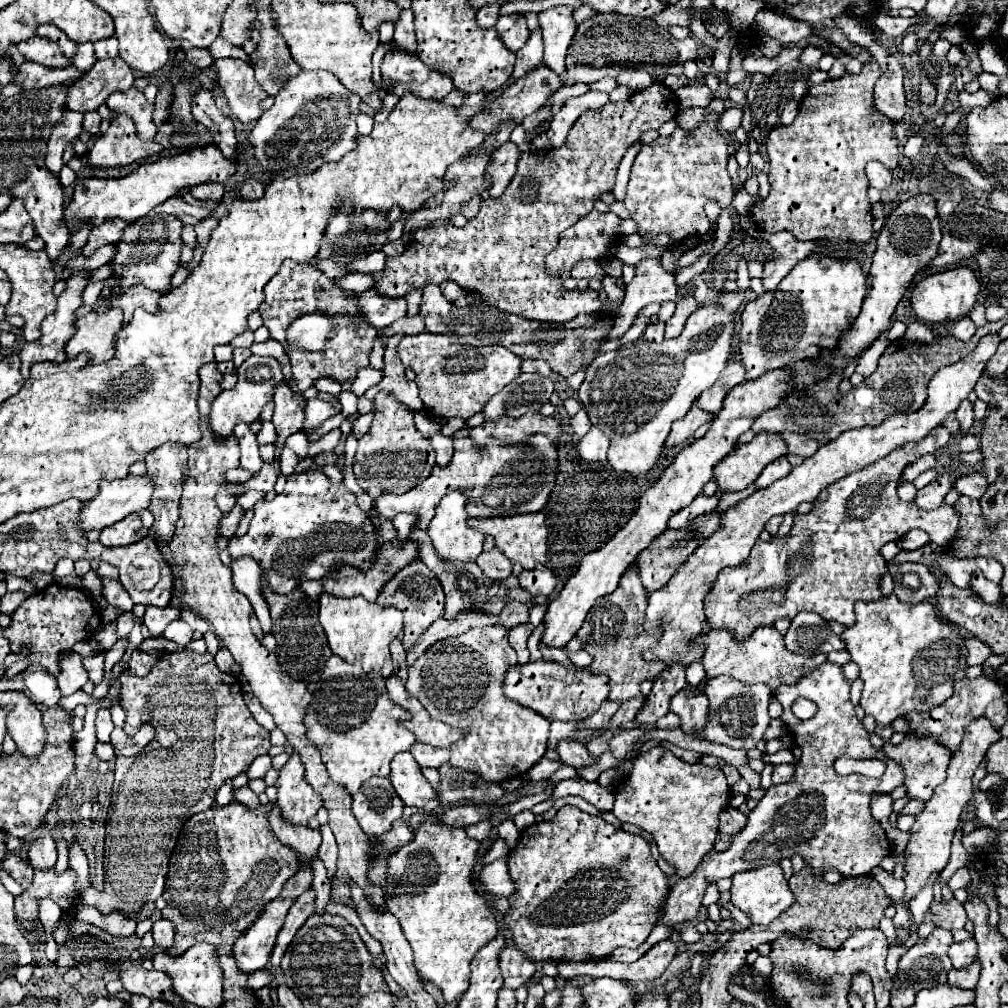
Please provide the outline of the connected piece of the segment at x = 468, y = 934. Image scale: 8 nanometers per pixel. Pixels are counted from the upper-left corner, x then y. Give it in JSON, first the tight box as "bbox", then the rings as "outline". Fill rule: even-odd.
{"bbox":[387,821,499,1005],"outline":[[[425,821],[415,839],[391,855],[387,863],[387,907],[397,915],[411,943],[417,973],[441,989],[445,1005],[467,991],[471,959],[499,933],[495,913],[471,883],[477,849],[479,841],[469,839],[463,827],[451,829]]]}

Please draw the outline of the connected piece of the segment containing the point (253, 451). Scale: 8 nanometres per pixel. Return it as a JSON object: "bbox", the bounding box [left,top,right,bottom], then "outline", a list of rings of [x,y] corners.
{"bbox":[233,423,263,475],"outline":[[[237,423],[233,433],[241,447],[241,467],[247,469],[249,473],[257,475],[259,469],[263,467],[263,459],[259,457],[259,445],[257,445],[255,433],[249,429],[247,423]]]}

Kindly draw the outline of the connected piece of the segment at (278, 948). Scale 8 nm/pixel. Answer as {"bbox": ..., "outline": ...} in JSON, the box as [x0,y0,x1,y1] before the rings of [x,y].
{"bbox":[271,889,315,963],"outline":[[[309,889],[305,891],[289,909],[287,917],[285,917],[285,925],[281,927],[279,935],[277,935],[277,943],[275,943],[275,949],[273,949],[273,955],[271,955],[271,963],[281,963],[281,957],[285,953],[285,949],[289,947],[291,939],[295,937],[297,929],[307,921],[307,917],[313,913],[313,897],[315,897],[315,891]]]}

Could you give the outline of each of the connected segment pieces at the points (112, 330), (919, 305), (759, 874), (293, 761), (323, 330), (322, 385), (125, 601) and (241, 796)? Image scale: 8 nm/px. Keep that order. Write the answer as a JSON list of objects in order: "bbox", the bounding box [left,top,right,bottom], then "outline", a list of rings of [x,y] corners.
[{"bbox":[65,307,123,363],"outline":[[[119,307],[107,313],[89,313],[75,323],[75,335],[65,345],[67,359],[77,357],[81,351],[87,353],[89,363],[101,363],[115,355],[117,333],[121,331],[123,313]]]},{"bbox":[911,267,981,323],"outline":[[[955,267],[955,269],[947,269],[935,275],[929,275],[925,279],[921,279],[915,287],[913,287],[913,295],[911,295],[911,307],[915,311],[915,315],[925,321],[925,323],[943,323],[943,321],[955,321],[965,317],[979,295],[981,287],[979,287],[979,279],[975,277],[973,269],[969,267]]]},{"bbox":[731,865,795,925],"outline":[[[769,865],[769,867],[761,867],[761,869],[753,869],[753,871],[745,871],[745,873],[733,875],[731,903],[739,911],[749,915],[749,919],[753,923],[769,925],[777,915],[781,915],[787,907],[791,907],[793,901],[795,901],[795,897],[789,891],[787,879],[783,877],[783,871],[781,871],[779,865]]]},{"bbox":[275,753,321,825],"outline":[[[293,753],[279,771],[279,779],[275,783],[279,791],[277,805],[281,809],[281,817],[291,825],[307,825],[321,805],[321,797],[311,789],[303,773],[303,763],[299,755]]]},{"bbox":[287,311,333,351],"outline":[[[315,311],[313,315],[299,315],[293,325],[287,327],[287,345],[301,347],[303,351],[323,351],[329,341],[329,331],[333,331],[333,319]]]},{"bbox":[315,379,341,397],"outline":[[[319,379],[319,381],[315,383],[315,387],[317,387],[319,391],[325,391],[325,393],[333,395],[333,397],[339,397],[339,393],[341,393],[341,383],[337,383],[337,381],[333,381],[333,379]]]},{"bbox":[101,579,133,611],"outline":[[[101,579],[101,581],[103,581],[103,597],[111,607],[117,607],[121,611],[129,611],[133,607],[129,593],[123,589],[119,581],[109,581],[109,579]]]},{"bbox":[233,785,259,807],"outline":[[[245,785],[245,787],[239,787],[239,789],[235,789],[235,793],[233,793],[233,797],[235,797],[235,801],[239,801],[239,803],[247,803],[249,807],[255,807],[257,803],[259,803],[259,799],[257,799],[257,795]]]}]

